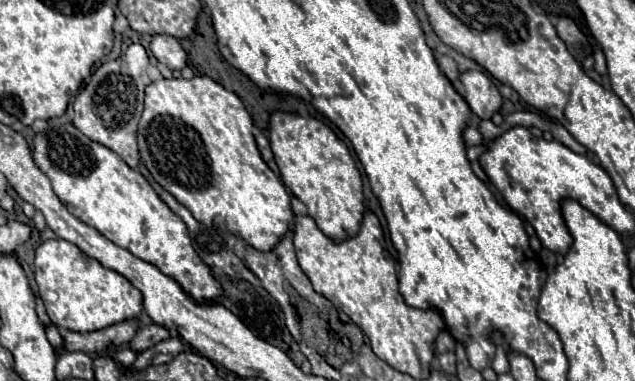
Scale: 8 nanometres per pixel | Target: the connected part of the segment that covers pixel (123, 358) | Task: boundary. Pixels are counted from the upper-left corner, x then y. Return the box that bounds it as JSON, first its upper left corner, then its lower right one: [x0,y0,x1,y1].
[113,347,139,365]

